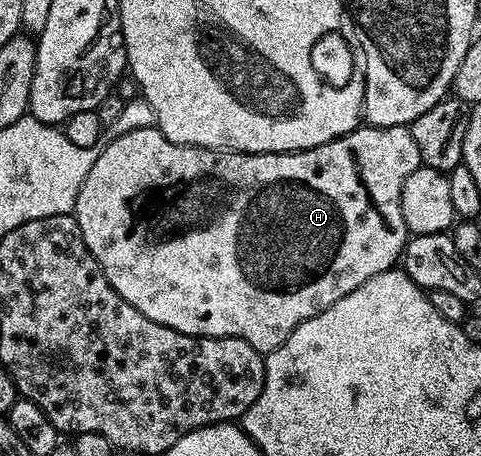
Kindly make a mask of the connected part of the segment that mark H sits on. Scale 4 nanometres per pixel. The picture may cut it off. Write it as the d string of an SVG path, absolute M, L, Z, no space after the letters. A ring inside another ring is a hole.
M359 126L355 131L341 136L338 140L332 140L323 146L315 146L302 152L226 152L212 148L196 148L193 144L176 144L171 142L162 134L158 127L131 130L122 136L112 137L108 142L110 143L109 145L106 143L101 148L99 158L95 158L95 166L91 166L87 178L83 178L83 186L79 186L79 198L75 202L72 215L77 217L79 230L83 234L83 242L87 242L87 250L91 250L91 254L99 262L107 282L111 282L114 290L131 306L135 306L135 310L139 310L139 314L151 318L151 322L159 322L163 326L167 326L171 330L179 330L183 334L191 334L192 336L230 336L231 338L239 338L243 342L247 342L252 348L262 354L273 352L279 346L283 346L283 342L287 342L289 335L300 324L307 322L307 318L315 318L323 310L327 310L327 306L335 306L335 302L339 302L339 298L343 298L347 294L351 294L351 290L363 286L363 282L367 282L367 278L375 278L375 274L383 274L389 268L394 267L402 259L405 245L411 236L407 226L403 222L401 195L403 194L403 182L407 182L407 178L416 168L422 167L422 162L419 146L415 146L415 138L411 138L409 129L405 126L391 126L390 128Z

